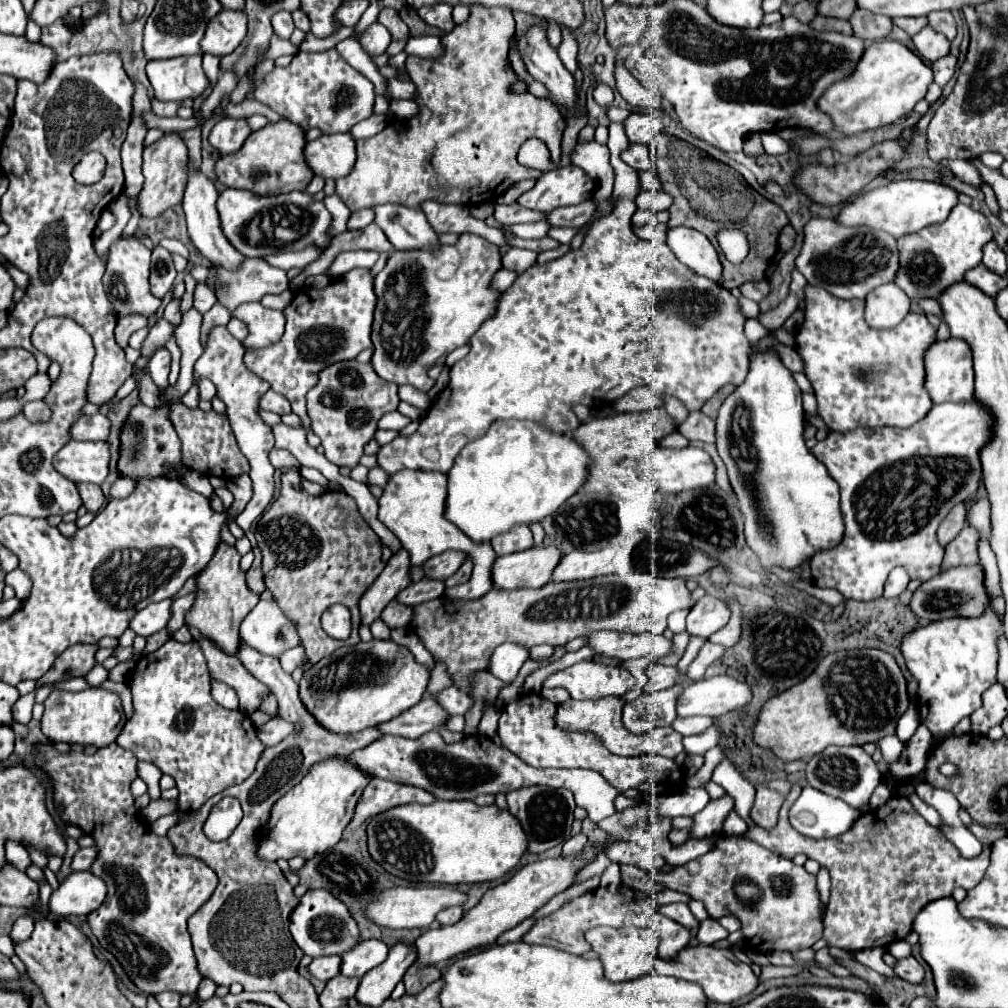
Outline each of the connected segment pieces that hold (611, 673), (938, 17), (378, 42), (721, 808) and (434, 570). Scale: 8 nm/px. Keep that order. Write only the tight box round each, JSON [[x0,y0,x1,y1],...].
[[543,661,635,701],[927,11,957,41],[359,23,391,57],[689,797,733,839],[423,551,467,581]]

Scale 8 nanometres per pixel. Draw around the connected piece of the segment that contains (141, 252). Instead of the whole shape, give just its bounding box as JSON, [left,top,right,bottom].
[103,239,161,319]

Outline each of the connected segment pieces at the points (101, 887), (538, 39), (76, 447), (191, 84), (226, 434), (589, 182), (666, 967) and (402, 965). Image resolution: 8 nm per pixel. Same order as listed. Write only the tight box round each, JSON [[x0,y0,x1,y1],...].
[[49,871,107,919],[515,25,577,109],[53,441,109,485],[147,55,209,101],[169,403,251,479],[519,165,595,213],[655,945,759,1003],[357,943,417,1007]]

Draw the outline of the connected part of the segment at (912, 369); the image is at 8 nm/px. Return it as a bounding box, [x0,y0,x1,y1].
[795,285,937,431]

